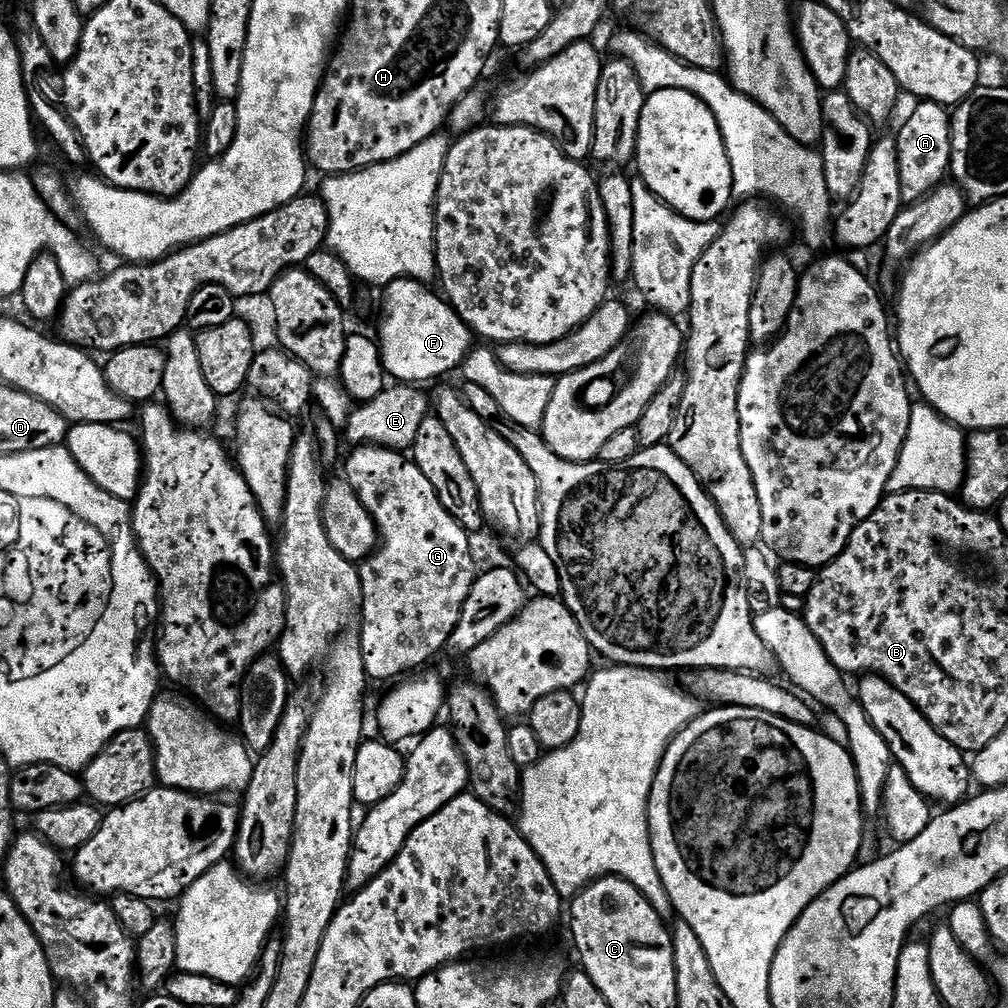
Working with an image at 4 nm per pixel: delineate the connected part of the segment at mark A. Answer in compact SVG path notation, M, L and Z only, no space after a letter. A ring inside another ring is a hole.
M929 100L917 105L917 108L905 118L900 132L895 133L898 150L898 178L902 184L902 200L905 205L929 196L939 184L945 183L952 166L952 118L949 109L943 104L935 104Z

